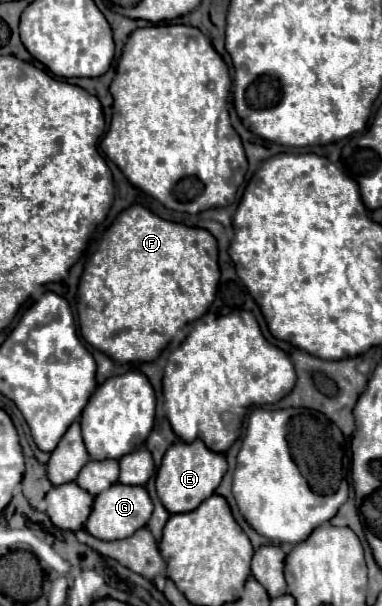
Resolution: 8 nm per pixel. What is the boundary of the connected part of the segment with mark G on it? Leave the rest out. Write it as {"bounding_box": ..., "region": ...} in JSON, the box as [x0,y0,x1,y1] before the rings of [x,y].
{"bounding_box":[85,482,153,540],"region":[[[115,482],[109,486],[109,490],[97,494],[93,502],[93,510],[87,518],[85,530],[101,540],[119,540],[131,536],[135,530],[143,528],[153,512],[153,502],[145,490],[145,486],[121,486],[121,482]]]}

